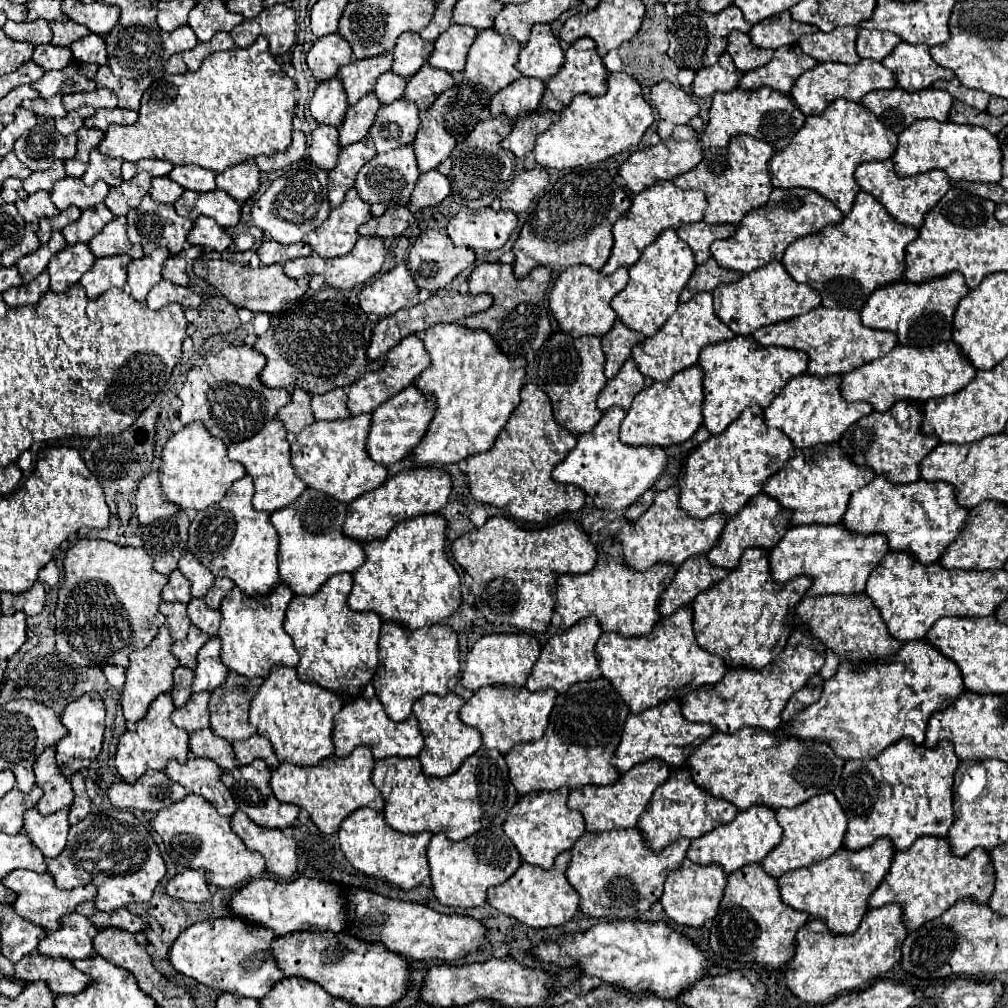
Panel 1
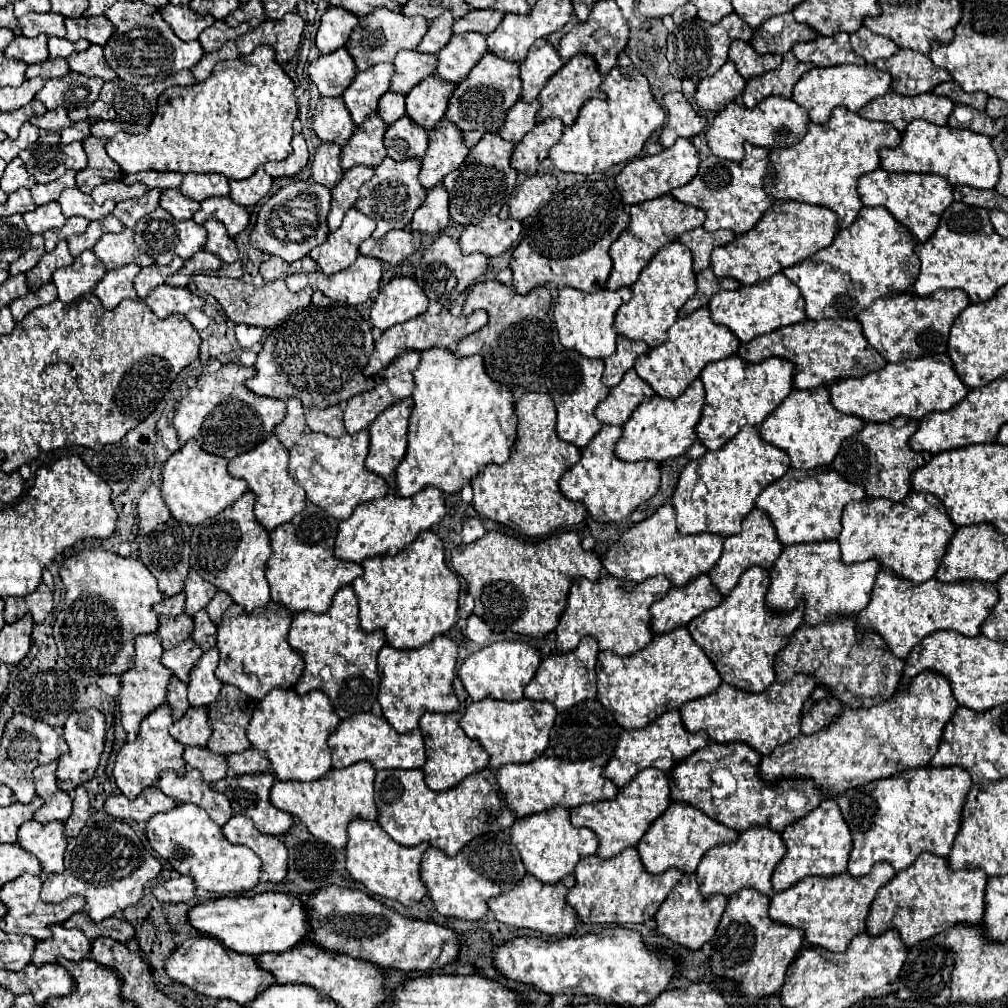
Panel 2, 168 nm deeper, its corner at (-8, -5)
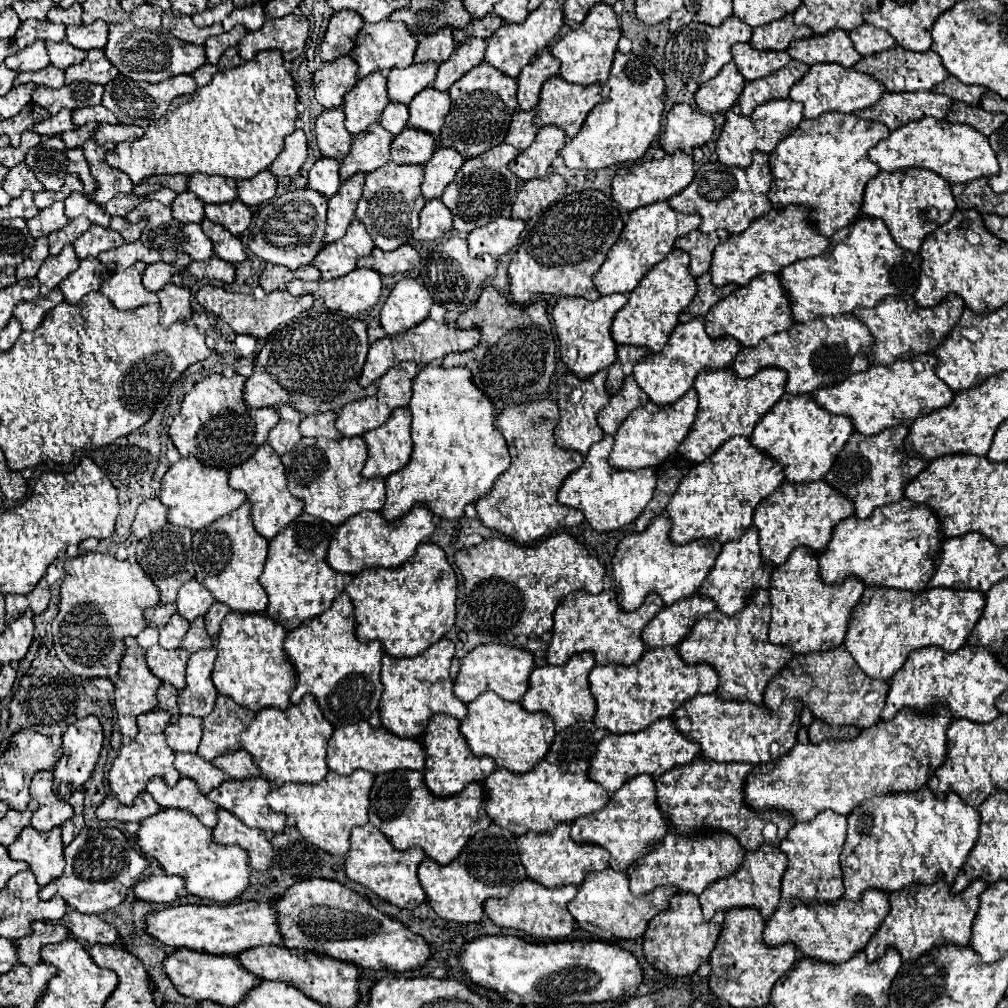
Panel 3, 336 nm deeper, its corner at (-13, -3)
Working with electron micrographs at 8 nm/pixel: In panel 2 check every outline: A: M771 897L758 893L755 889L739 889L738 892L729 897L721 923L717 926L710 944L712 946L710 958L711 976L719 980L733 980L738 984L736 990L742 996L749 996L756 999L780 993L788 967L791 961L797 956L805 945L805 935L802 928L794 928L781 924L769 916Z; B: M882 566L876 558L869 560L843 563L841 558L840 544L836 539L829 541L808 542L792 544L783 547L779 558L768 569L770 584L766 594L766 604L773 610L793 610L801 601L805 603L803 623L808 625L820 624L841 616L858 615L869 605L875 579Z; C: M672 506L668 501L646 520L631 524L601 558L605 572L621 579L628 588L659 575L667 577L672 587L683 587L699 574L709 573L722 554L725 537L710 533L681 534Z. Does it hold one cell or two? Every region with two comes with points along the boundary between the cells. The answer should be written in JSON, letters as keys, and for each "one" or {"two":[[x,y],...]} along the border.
{"A":"one","B":"one","C":"one"}

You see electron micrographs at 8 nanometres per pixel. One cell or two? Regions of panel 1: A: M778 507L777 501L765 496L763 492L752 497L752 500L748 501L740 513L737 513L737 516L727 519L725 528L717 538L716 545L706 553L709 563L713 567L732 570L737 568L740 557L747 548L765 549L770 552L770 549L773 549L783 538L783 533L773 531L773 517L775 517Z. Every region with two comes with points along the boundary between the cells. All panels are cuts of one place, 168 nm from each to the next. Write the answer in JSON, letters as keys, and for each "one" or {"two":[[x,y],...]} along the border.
{"A":"one"}

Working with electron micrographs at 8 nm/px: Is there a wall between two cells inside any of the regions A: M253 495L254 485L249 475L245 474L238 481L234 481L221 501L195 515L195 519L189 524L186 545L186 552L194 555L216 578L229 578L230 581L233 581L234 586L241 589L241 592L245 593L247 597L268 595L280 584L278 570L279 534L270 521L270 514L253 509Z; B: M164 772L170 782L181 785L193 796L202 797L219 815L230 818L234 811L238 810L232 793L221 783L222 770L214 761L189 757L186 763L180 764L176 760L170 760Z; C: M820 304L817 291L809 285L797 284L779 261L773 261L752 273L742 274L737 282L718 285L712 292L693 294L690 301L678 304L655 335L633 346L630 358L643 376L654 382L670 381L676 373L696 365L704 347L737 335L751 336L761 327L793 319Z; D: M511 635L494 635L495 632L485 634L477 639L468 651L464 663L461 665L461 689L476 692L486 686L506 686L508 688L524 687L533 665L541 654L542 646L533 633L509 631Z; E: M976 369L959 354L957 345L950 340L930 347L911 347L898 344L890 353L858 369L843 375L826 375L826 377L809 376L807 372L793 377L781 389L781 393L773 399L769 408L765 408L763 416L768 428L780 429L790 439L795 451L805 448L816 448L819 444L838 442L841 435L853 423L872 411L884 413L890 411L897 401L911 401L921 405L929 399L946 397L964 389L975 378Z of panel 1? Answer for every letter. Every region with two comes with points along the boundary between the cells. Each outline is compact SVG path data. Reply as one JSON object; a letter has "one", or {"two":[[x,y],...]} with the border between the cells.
{"A":"one","B":"one","C":{"two":[[712,292],[714,313],[736,335]]},"D":"one","E":{"two":[[840,376],[838,385],[840,395],[846,401],[862,400],[873,410]]}}

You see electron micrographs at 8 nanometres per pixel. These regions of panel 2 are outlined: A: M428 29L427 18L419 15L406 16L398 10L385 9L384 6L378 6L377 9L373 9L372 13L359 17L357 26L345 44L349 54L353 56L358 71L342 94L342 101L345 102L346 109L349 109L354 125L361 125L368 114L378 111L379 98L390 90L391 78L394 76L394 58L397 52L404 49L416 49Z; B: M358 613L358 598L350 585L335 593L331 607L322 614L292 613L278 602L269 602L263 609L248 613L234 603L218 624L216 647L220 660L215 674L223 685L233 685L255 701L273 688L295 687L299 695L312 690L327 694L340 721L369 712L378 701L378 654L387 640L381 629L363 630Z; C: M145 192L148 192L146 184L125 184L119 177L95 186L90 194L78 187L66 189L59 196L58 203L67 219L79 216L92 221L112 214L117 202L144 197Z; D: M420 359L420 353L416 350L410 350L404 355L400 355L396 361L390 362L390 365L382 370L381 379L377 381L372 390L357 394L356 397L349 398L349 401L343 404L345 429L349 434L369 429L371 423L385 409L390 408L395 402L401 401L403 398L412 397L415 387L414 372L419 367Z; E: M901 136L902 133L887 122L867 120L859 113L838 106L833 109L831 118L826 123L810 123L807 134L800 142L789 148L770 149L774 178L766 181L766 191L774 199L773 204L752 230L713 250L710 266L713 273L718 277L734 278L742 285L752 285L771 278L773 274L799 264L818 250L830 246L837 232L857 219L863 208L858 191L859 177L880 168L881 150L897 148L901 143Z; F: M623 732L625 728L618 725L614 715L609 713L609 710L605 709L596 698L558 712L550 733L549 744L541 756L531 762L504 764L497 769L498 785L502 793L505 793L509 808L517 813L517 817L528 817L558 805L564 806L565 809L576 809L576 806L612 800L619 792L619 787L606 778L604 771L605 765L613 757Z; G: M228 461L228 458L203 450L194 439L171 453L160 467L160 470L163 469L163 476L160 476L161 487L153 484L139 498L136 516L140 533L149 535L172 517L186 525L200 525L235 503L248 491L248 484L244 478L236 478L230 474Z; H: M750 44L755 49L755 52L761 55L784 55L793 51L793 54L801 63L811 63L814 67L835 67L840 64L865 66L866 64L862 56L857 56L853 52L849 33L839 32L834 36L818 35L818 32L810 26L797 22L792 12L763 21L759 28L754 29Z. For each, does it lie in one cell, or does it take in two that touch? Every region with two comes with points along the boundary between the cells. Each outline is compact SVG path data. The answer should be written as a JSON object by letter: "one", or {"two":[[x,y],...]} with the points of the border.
{"A":{"two":[[393,63],[389,61],[379,62],[358,71]]},"B":{"two":[[294,613],[288,628],[287,641],[301,654],[303,659],[302,673],[294,686]]},"C":{"two":[[90,194],[96,203],[99,204],[108,199],[115,203]]},"D":"one","E":{"two":[[774,201],[792,199],[826,206],[838,218],[838,226],[840,228]]},"F":"one","G":{"two":[[160,487],[164,504],[172,516]]},"H":{"two":[[818,35],[811,40],[798,41],[791,50]]}}

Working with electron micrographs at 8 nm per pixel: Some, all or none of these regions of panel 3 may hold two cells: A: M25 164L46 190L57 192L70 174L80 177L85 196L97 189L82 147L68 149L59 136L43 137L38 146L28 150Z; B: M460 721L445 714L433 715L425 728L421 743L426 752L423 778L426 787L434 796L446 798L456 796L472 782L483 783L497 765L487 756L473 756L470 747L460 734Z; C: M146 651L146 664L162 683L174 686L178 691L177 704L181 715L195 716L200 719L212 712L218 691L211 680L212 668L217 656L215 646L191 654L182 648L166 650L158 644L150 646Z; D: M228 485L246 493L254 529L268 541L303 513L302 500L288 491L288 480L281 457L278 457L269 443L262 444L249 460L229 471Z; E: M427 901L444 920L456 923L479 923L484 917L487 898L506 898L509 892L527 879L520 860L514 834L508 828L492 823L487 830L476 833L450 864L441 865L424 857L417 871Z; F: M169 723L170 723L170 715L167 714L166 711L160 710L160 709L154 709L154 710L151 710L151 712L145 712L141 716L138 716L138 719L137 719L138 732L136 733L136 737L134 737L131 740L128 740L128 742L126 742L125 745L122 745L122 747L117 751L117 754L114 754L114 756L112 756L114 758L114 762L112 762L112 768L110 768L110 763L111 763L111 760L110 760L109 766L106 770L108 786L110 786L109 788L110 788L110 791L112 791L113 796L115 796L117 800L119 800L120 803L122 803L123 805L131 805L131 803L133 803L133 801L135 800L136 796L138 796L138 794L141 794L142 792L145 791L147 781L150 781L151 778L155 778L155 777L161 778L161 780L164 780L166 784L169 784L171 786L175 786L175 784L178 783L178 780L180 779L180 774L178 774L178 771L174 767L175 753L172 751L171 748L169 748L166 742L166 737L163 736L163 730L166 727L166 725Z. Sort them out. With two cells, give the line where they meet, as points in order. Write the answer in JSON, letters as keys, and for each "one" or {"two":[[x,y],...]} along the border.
{"A":"one","B":"one","C":{"two":[[191,654],[185,665],[185,685],[181,691]]},"D":"one","E":"one","F":"one"}

